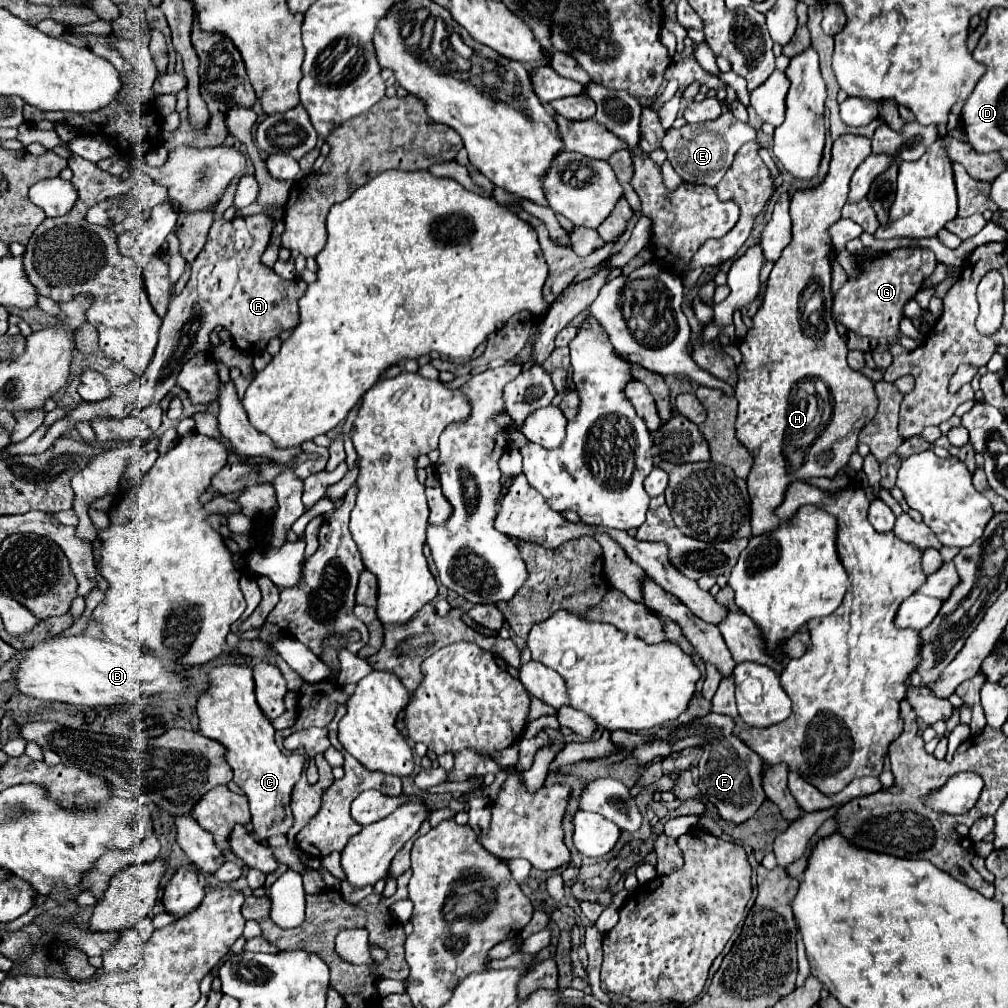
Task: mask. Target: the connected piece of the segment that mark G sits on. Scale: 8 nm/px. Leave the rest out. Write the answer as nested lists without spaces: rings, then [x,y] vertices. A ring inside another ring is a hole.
[[[898,247],[876,257],[862,259],[856,255],[858,275],[848,279],[834,295],[832,315],[836,323],[842,323],[856,335],[872,339],[894,339],[898,337],[900,319],[904,305],[918,293],[924,279],[932,275],[936,267],[936,257],[930,249],[922,247]]]

